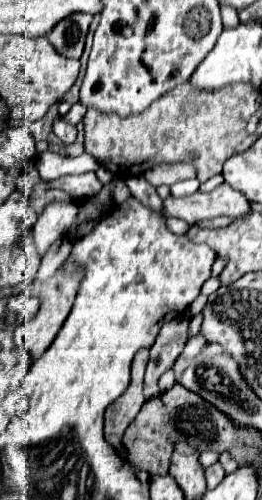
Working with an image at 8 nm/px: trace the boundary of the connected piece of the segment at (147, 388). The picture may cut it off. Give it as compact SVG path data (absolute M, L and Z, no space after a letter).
M177 317L173 321L167 321L161 327L161 331L151 347L151 359L149 359L147 371L145 371L143 393L147 399L161 393L157 387L157 379L161 377L163 371L171 369L171 365L175 363L175 357L181 353L185 341L187 341L187 325L189 325L187 317Z

